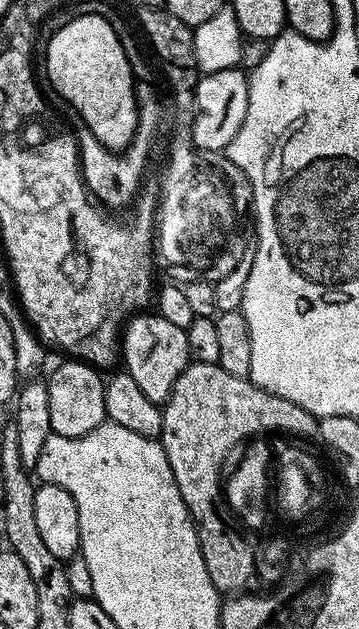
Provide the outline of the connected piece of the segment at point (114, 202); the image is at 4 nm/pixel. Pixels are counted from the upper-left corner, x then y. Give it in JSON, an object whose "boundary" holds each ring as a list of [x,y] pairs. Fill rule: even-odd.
{"boundary":[[[139,80],[135,83],[134,97],[138,103],[138,128],[130,145],[119,152],[105,148],[96,138],[96,134],[88,130],[84,118],[71,104],[61,105],[60,115],[70,131],[74,133],[74,141],[78,144],[78,166],[82,170],[82,182],[86,186],[87,193],[103,209],[129,209],[139,195],[138,187],[141,186],[142,175],[146,172],[146,159],[149,158],[150,147],[154,144],[154,131],[158,128],[158,92],[154,88],[155,85],[148,81]]]}

